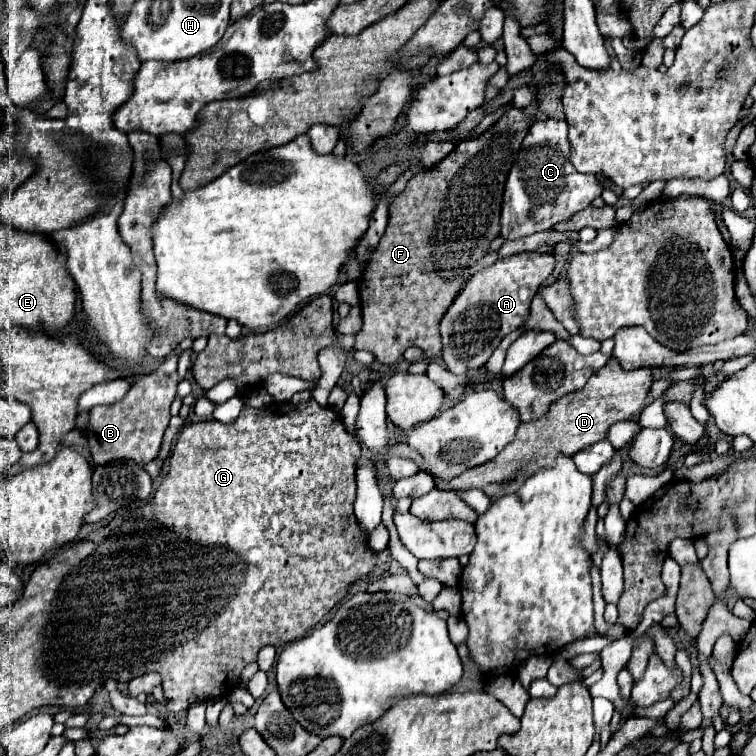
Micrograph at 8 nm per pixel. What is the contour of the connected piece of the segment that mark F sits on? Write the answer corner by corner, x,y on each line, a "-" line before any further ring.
510,107
498,123
486,129
480,137
458,143
456,149
444,161
440,161
440,165
426,169
424,175
412,177
406,189
392,199
388,227
380,243
374,247
370,261
364,269
364,275
358,281
364,323
362,329
356,333
354,349
370,351
376,357
376,361
384,365
396,363
408,347
422,349
424,357
442,355
440,319
452,305
464,281
468,279
470,267
474,267
476,261
488,255
490,243
500,233
504,185
514,163
514,157
524,137
528,135
530,117
532,107

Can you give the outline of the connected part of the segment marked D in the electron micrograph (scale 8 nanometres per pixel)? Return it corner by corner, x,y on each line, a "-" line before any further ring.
610,357
610,361
602,369
598,369
582,389
568,393
566,397
560,397
558,401
554,401
548,407
544,417
528,421
528,423
520,423
514,435
514,441
506,445
498,453
496,459
484,465
472,467
452,481
436,481
436,487
446,489
446,491
482,489
492,501
508,493
514,493
526,481
526,477
536,473
536,469
552,465
558,453
574,455
582,451
584,447
606,439
608,429
614,423
640,417
650,397
650,385
652,385
654,373
656,373
656,367
640,367
640,369
624,371
618,359

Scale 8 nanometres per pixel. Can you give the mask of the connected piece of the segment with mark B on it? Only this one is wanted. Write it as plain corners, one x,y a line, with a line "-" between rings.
172,355
156,371
146,373
130,387
124,399
112,405
96,405
90,409
84,433
94,465
102,465
112,459
132,459
140,465
146,465
158,455
162,435
170,421
170,403
176,397
176,361
178,357

